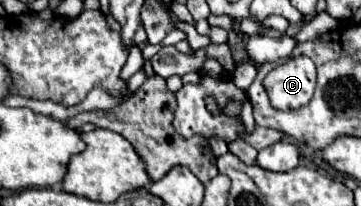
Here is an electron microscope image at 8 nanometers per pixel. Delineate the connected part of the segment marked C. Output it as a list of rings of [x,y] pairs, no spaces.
[[[293,57],[275,67],[265,79],[263,87],[269,101],[279,111],[293,111],[305,107],[315,91],[315,65],[309,57]]]

